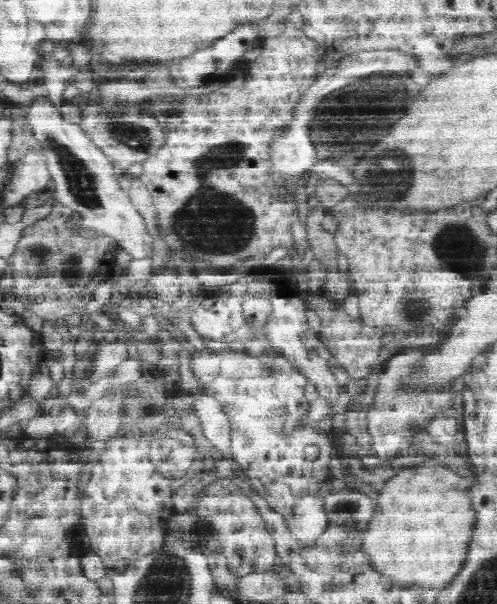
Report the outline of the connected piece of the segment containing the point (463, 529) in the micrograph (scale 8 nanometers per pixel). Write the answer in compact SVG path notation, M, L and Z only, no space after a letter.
M429 464L412 465L410 467L403 467L400 469L399 474L396 474L393 478L390 478L384 486L379 489L379 498L377 498L377 512L375 512L375 518L368 522L369 530L367 530L367 536L365 536L365 550L371 554L373 558L373 564L377 570L381 570L383 573L387 573L397 583L405 585L423 584L423 586L445 586L449 584L455 574L459 574L467 562L467 554L469 554L469 546L471 546L471 538L473 538L473 532L477 528L477 522L479 522L479 513L473 508L471 504L471 496L469 496L469 490L473 488L473 480L471 484L467 482L465 476L459 476L457 472L453 472L449 466L429 466Z

